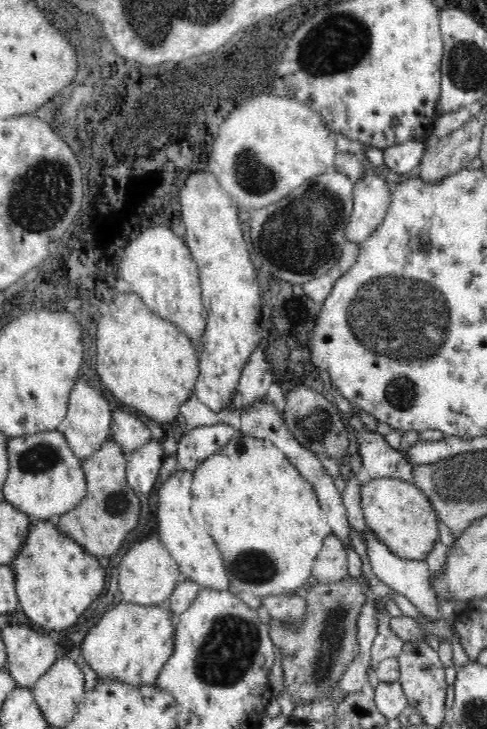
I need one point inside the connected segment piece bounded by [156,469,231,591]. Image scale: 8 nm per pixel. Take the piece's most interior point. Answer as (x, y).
(190, 545)

